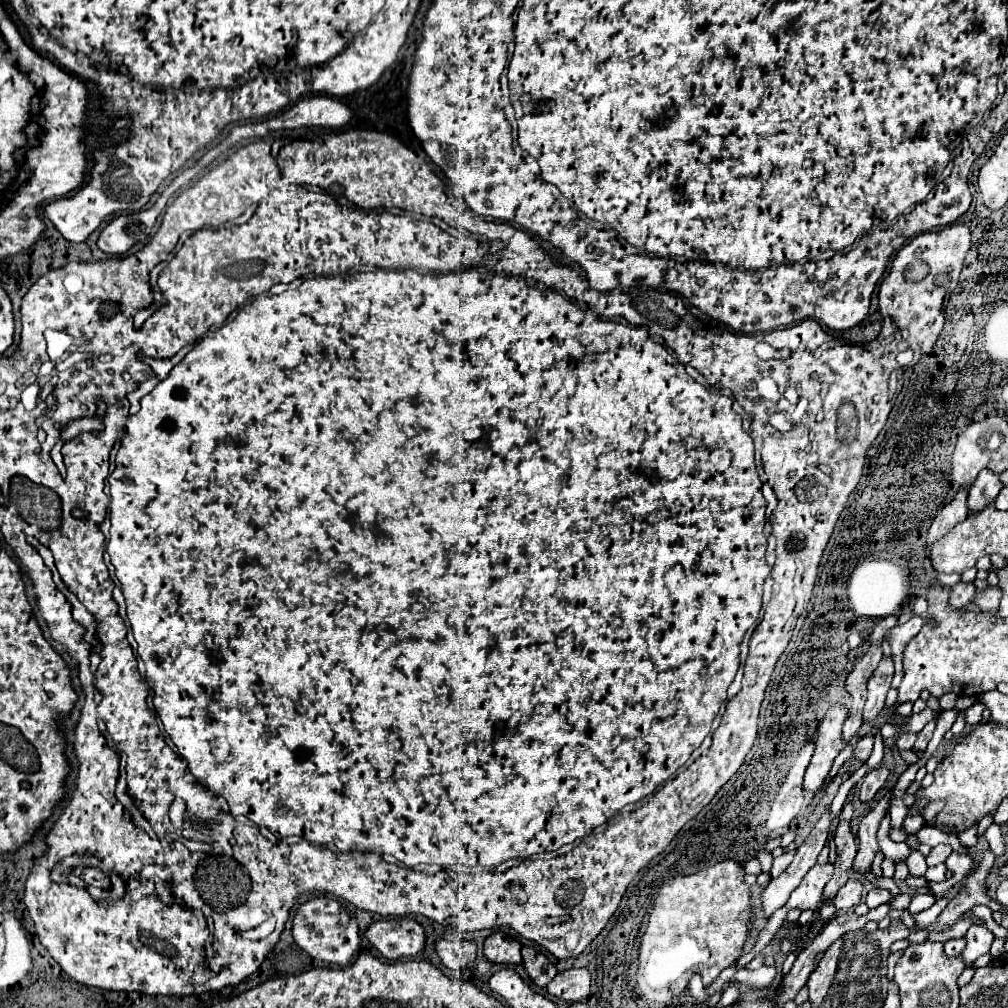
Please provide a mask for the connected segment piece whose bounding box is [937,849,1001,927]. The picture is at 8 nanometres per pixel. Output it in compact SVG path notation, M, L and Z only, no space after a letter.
M985 851L979 865L971 871L971 875L967 877L963 889L949 901L949 905L945 907L945 911L939 915L937 923L941 927L949 927L949 923L953 925L967 909L973 909L975 905L987 905L992 912L1000 912L1000 904L993 899L987 897L987 889L985 889L985 879L993 867L993 861L995 861L995 855L993 851Z

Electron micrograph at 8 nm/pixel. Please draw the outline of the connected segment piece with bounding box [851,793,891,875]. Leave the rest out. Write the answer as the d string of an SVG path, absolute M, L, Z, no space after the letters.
M887 793L883 799L879 799L871 811L861 819L859 825L859 851L857 857L853 861L851 871L855 875L867 875L871 871L873 859L879 853L879 843L877 843L877 827L881 823L881 819L885 817L887 809L889 809L889 797L891 793Z

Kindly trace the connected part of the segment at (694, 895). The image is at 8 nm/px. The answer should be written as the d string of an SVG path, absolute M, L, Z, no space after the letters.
M721 861L705 871L693 875L679 875L661 885L639 947L637 987L647 1001L655 1005L667 1005L671 999L675 999L687 989L689 979L695 973L701 975L703 985L709 987L725 967L731 967L739 959L747 939L747 921L751 917L751 887L743 881L743 877L745 871L739 863Z

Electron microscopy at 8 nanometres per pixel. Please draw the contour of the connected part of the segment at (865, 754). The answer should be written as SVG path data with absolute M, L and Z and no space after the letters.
M867 733L865 737L861 737L857 741L857 745L855 745L855 757L865 763L869 759L871 751L873 751L873 733Z

